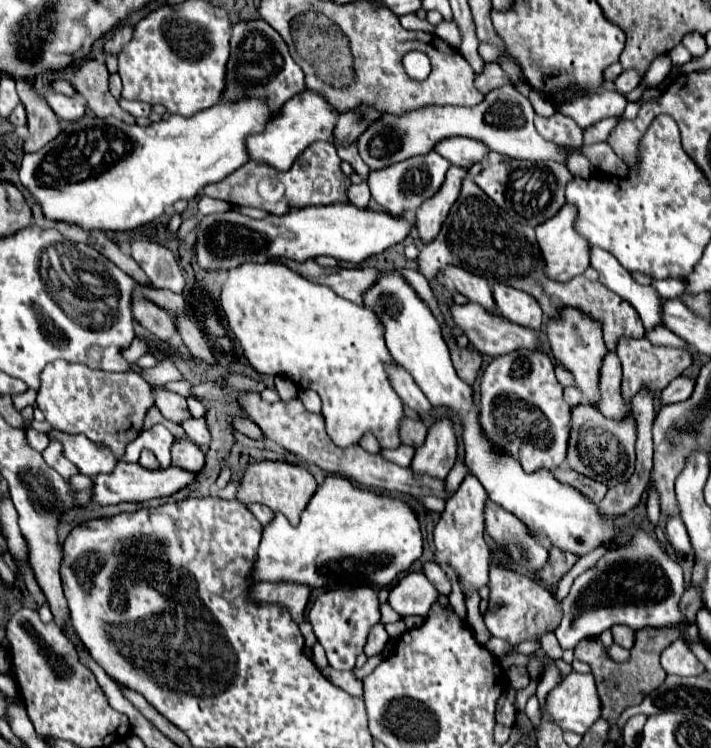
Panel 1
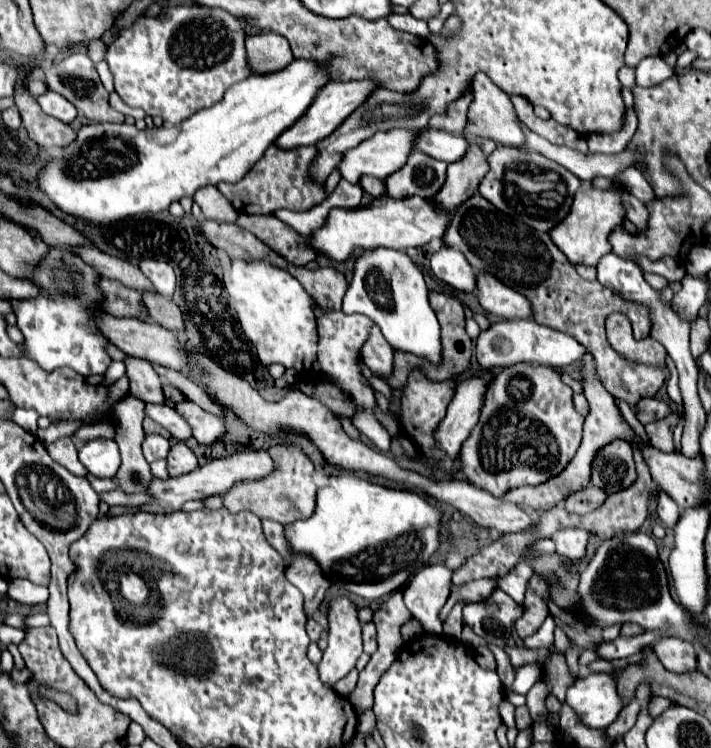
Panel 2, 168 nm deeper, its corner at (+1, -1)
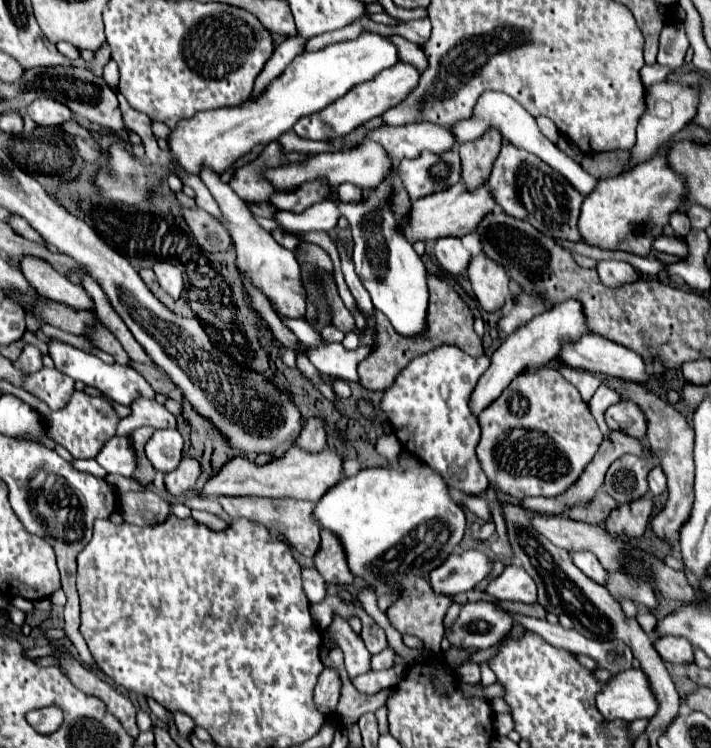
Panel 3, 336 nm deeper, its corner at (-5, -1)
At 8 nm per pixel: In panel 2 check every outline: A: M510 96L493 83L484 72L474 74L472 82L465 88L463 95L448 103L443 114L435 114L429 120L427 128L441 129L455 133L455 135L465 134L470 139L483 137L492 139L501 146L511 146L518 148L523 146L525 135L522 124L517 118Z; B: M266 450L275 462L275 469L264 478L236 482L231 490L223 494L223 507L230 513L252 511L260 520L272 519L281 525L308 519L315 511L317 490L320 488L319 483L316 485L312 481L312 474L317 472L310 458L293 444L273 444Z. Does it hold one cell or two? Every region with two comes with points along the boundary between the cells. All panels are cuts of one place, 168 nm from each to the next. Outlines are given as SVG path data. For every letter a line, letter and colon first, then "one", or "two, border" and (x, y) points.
A: two, border (472, 82), (472, 99), (467, 111), (467, 122), (464, 126), (464, 132)
B: one

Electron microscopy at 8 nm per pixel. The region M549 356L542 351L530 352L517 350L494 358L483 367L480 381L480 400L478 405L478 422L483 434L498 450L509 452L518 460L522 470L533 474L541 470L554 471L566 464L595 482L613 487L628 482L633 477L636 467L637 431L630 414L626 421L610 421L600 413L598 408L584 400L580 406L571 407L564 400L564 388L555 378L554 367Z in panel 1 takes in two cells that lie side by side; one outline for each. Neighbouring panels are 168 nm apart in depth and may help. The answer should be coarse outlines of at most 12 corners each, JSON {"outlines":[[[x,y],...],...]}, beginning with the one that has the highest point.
{"outlines":[[[542,351],[483,367],[479,425],[527,474],[567,459],[572,407]],[[572,407],[566,465],[613,487],[636,467],[630,414]]]}

